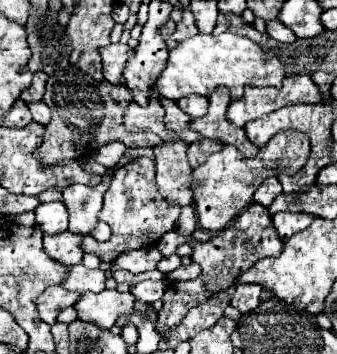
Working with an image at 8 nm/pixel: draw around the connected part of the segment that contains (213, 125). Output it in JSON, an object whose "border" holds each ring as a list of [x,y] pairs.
{"border":[[[218,88],[212,92],[210,96],[210,106],[208,106],[208,114],[198,118],[198,120],[192,120],[190,122],[190,130],[198,132],[200,136],[206,136],[206,138],[214,138],[222,144],[232,144],[236,146],[246,158],[252,158],[258,148],[246,138],[246,132],[244,128],[238,128],[234,124],[230,124],[226,120],[226,108],[230,104],[230,94],[226,92],[226,88]]]}

